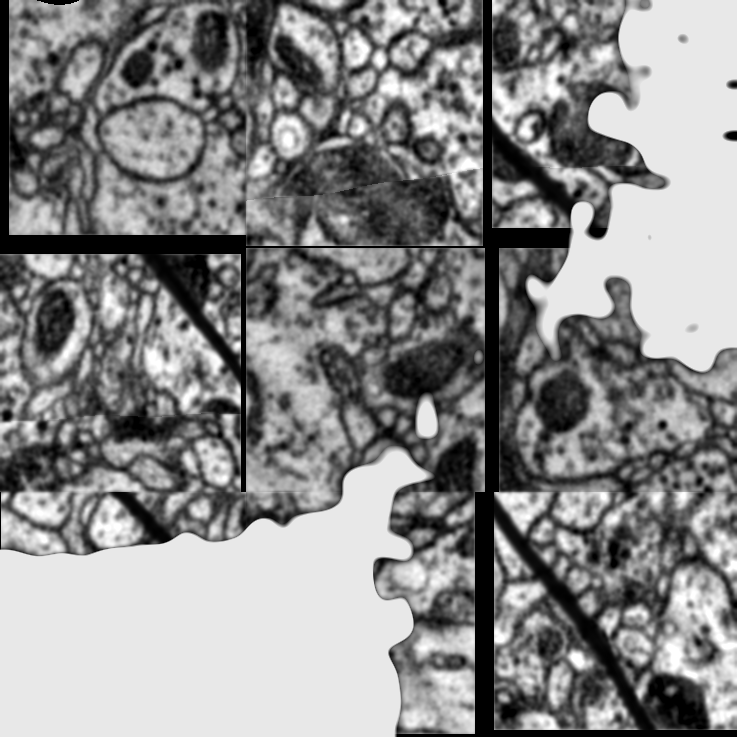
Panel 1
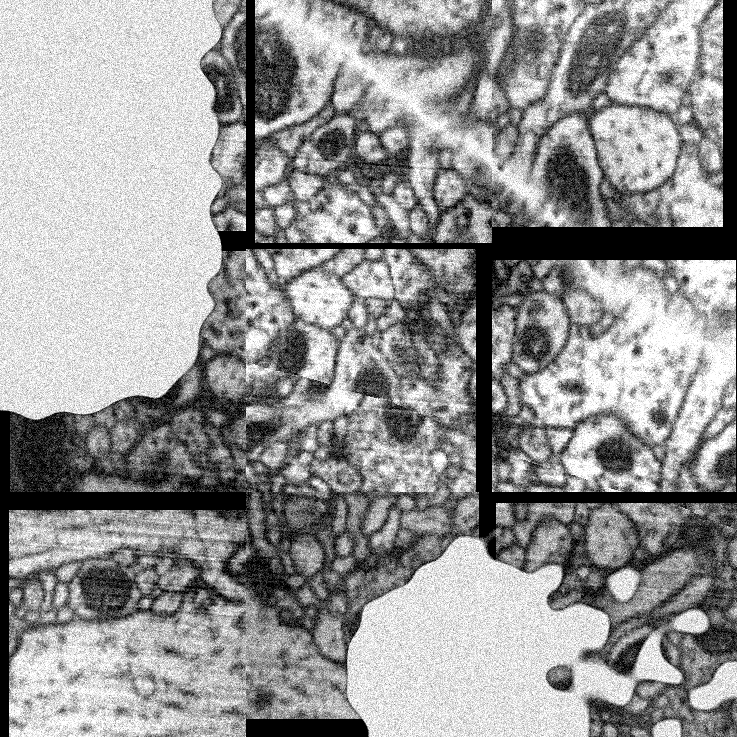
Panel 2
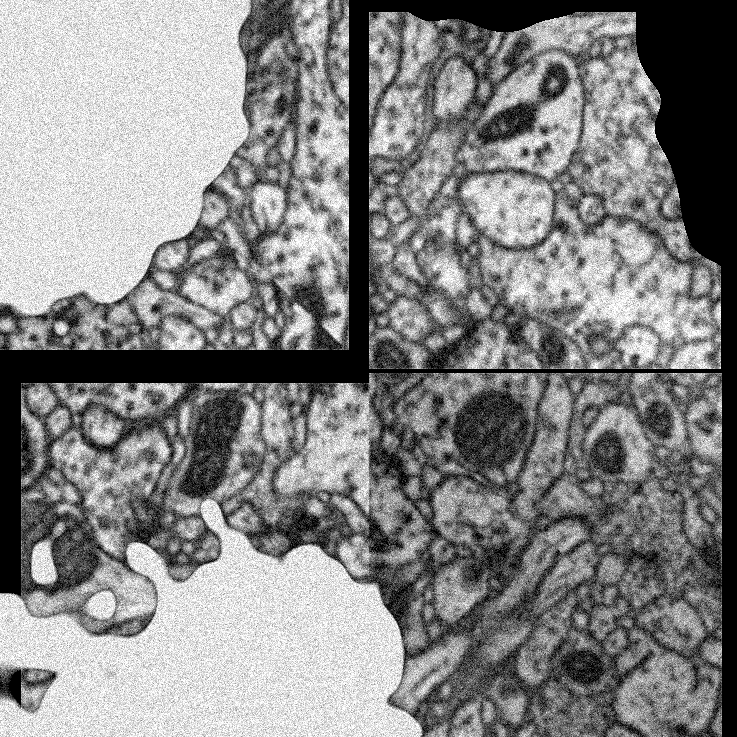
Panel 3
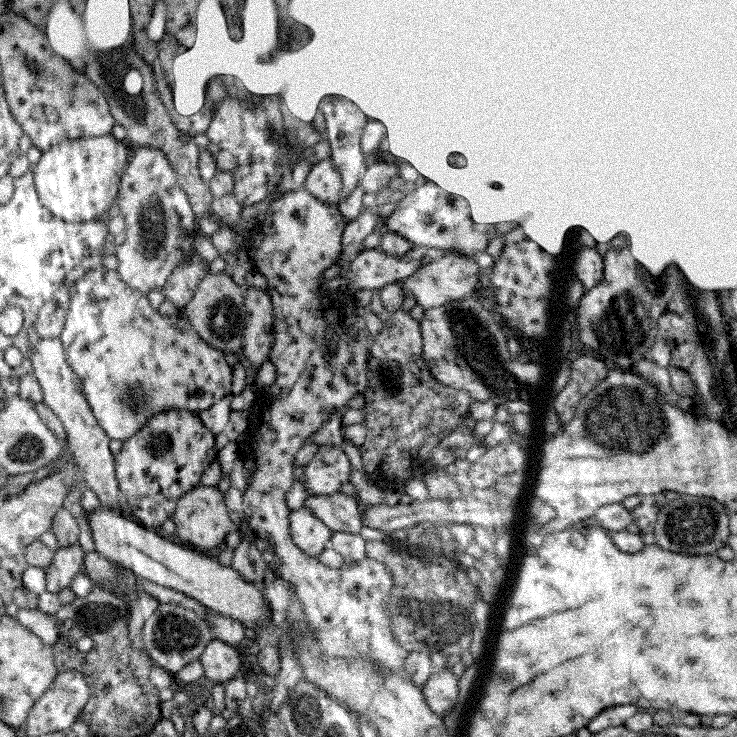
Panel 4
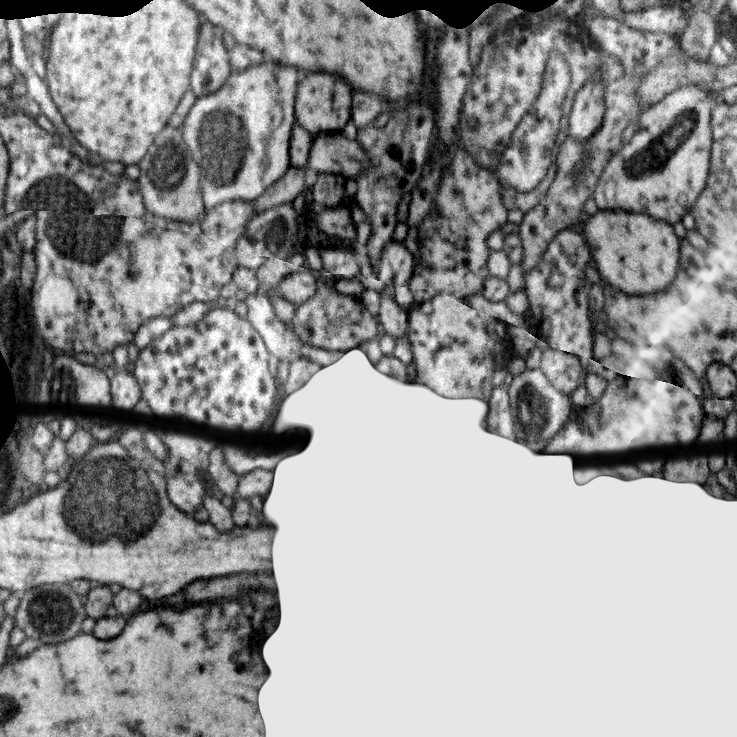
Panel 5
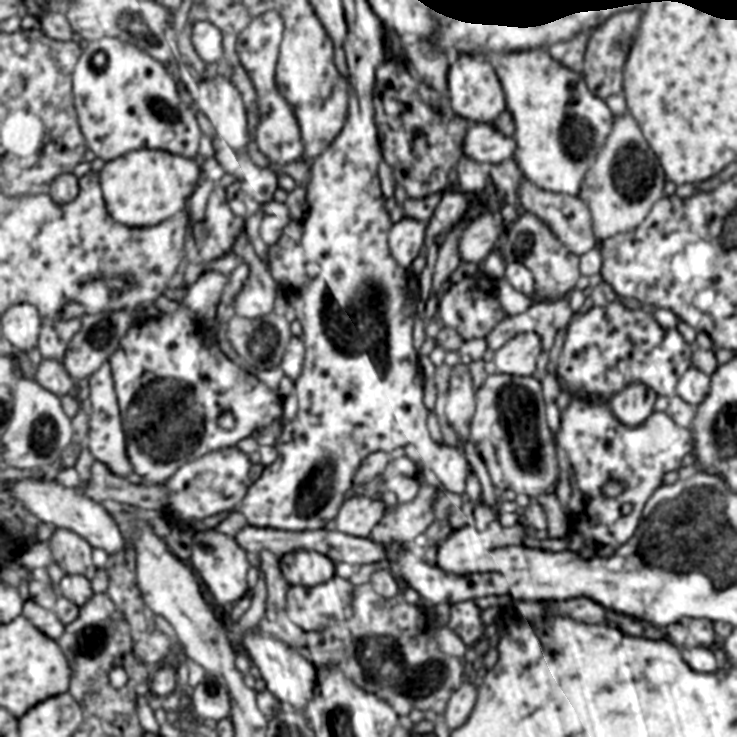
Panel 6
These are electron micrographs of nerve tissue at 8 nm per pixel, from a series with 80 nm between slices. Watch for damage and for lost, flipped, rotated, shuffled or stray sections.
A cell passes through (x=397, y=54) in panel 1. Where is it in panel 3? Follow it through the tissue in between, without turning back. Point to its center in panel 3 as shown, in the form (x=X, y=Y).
(x=103, y=428)

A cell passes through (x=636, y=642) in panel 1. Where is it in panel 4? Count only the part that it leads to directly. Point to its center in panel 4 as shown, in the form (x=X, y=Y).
(x=324, y=183)

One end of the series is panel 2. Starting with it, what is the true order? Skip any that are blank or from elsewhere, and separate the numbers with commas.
2, 4, 5, 3, 6, 1

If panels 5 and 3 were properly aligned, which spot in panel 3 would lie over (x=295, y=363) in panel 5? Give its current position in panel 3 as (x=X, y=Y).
(x=169, y=322)

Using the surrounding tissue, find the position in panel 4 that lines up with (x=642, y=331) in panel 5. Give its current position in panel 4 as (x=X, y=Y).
(x=79, y=251)

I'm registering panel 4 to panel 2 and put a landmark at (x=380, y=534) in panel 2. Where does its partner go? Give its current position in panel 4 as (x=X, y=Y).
(x=426, y=529)

